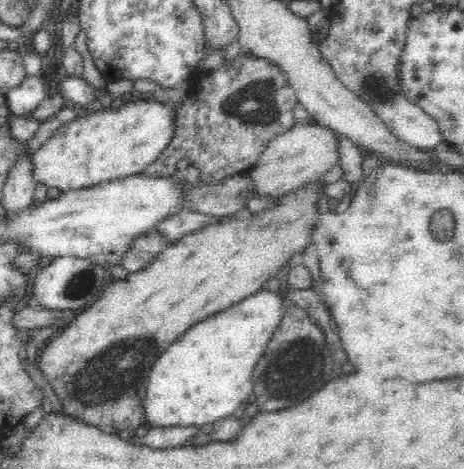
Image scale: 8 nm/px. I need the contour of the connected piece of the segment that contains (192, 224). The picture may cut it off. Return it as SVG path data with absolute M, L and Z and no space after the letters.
M181 207L178 211L165 215L160 221L157 221L154 228L165 241L173 244L185 234L203 228L219 219L221 217L203 214L188 207Z

